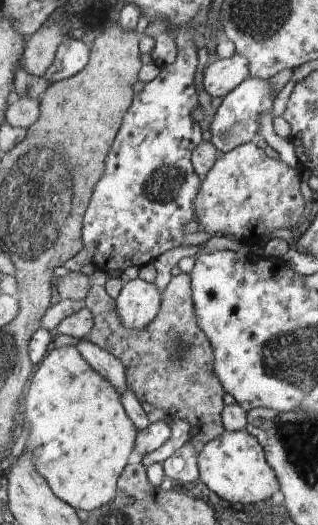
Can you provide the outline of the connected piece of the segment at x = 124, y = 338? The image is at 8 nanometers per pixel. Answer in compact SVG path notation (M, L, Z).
M104 269L91 275L93 286L86 299L86 307L92 312L95 324L85 339L114 354L125 366L127 383L136 392L140 402L148 402L153 408L165 411L168 418L180 418L190 425L189 441L198 454L208 442L225 433L222 412L224 392L214 368L214 349L206 332L198 324L198 314L193 302L190 274L172 276L164 290L162 314L157 314L146 328L132 330L122 324L117 300L106 291L109 276Z

